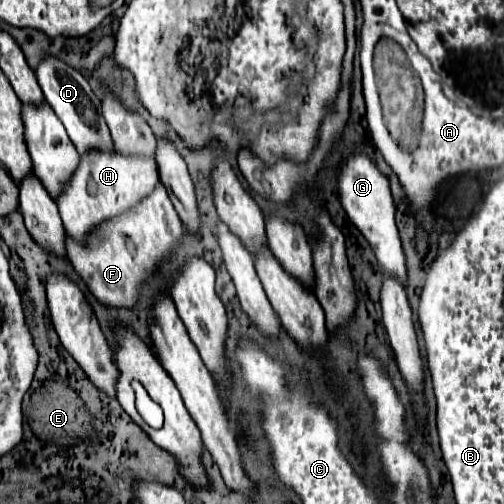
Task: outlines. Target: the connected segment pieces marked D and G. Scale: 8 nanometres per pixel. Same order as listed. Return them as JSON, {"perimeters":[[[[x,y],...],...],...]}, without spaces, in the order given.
{"perimeters":[[[[45,58],[37,70],[35,70],[37,82],[45,94],[47,104],[53,108],[57,118],[63,122],[71,142],[77,146],[77,150],[91,150],[91,146],[99,146],[99,150],[113,150],[113,140],[109,134],[109,128],[105,124],[105,118],[101,116],[101,102],[93,94],[89,82],[83,78],[81,72],[67,66],[65,62],[57,58]]],[[[353,154],[341,168],[339,194],[349,220],[359,228],[359,232],[371,244],[371,250],[375,252],[381,270],[387,270],[387,274],[395,274],[395,278],[399,278],[399,282],[403,282],[403,286],[407,288],[405,252],[401,246],[399,230],[395,226],[395,206],[387,178],[377,170],[377,166],[365,154]]]]}

